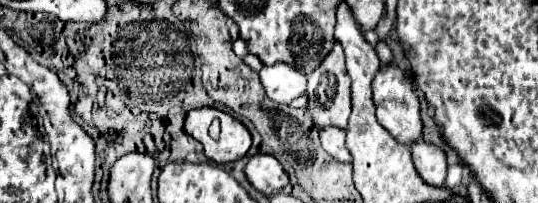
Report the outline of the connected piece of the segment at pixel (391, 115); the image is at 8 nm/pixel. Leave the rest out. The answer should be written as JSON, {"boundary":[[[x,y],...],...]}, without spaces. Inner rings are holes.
{"boundary":[[[395,62],[383,64],[373,78],[373,102],[377,106],[377,120],[391,132],[391,136],[401,144],[411,144],[421,138],[421,114],[419,114],[419,98],[415,94],[413,76],[401,70]]]}

